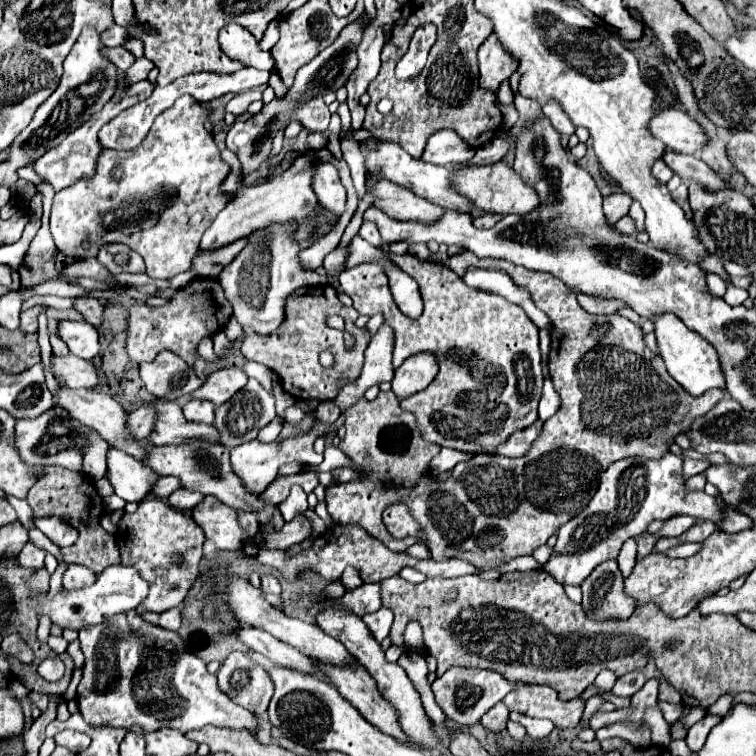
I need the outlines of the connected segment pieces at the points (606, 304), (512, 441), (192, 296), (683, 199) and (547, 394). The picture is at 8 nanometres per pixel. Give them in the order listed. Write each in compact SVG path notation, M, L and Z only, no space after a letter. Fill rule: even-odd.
M576 291L576 297L578 297L578 303L582 305L582 309L586 309L588 313L596 313L596 315L608 315L608 313L616 313L622 307L628 307L620 299L602 299L596 295L582 293L582 291Z
M538 419L538 421L532 423L530 427L522 429L522 431L514 431L512 437L506 439L506 443L502 441L502 443L496 447L496 453L498 453L498 455L506 455L506 457L520 457L520 455L524 455L526 449L528 449L528 445L532 445L532 441L538 437L540 427L542 427L542 421Z
M194 279L184 289L178 289L172 299L162 307L148 307L144 303L134 303L128 309L128 329L126 329L126 353L130 361L144 363L156 359L160 351L174 351L188 367L194 367L200 359L198 343L204 337L214 337L224 329L232 317L232 305L224 297L224 289L216 279ZM214 287L218 287L218 299L214 297Z
M682 183L674 193L672 193L672 199L684 209L684 213L686 213L686 217L688 219L692 219L692 211L690 211L690 205L688 205L688 187Z
M546 375L546 379L544 379L544 387L542 387L540 405L538 405L538 415L540 415L540 419L542 419L542 421L546 421L548 417L552 417L552 415L554 415L556 407L560 405L560 401L558 401L558 399L560 399L560 397L558 397L558 393L554 391L552 381L550 381L550 379L548 379L548 375Z

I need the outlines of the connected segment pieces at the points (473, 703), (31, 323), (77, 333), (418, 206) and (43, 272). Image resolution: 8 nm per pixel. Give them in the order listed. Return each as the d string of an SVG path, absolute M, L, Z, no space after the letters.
M448 669L448 673L444 673L442 677L438 677L432 683L432 691L436 697L438 707L444 711L444 715L458 725L474 725L480 721L480 717L492 709L496 703L502 701L502 697L514 689L518 689L524 683L512 683L506 677L502 677L496 671L488 671L488 669Z
M34 305L34 307L20 313L20 331L22 333L34 333L38 329L36 317L38 317L40 309L42 309L42 305Z
M60 321L58 335L72 355L82 359L94 359L98 355L100 343L94 325L88 325L86 321Z
M380 179L378 183L374 183L372 193L372 205L398 221L432 223L444 213L440 205L434 205L424 197L416 197L410 189L404 189L392 181Z
M26 165L24 169L20 169L20 179L26 179L30 183L36 185L36 189L44 195L43 213L41 217L42 225L34 237L34 241L30 243L24 261L18 269L20 279L22 279L22 289L34 289L38 285L42 285L44 281L50 279L64 279L70 285L78 285L78 277L64 277L64 261L62 255L58 253L52 235L49 229L49 217L52 206L52 197L54 197L54 189L50 185L40 183L40 177L34 173L32 165Z

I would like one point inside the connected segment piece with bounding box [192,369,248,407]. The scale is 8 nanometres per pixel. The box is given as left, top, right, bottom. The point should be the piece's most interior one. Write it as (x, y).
(221, 385)

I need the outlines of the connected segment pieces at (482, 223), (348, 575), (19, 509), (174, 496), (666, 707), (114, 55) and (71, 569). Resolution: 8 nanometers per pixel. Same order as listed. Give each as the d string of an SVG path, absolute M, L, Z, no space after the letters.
M485 213L483 216L474 219L474 226L476 228L489 229L494 227L502 218L503 216L500 214Z
M348 567L348 571L344 571L344 575L342 575L342 583L344 583L346 591L352 591L352 589L356 589L356 587L362 585L362 581L360 581L356 569L352 569L352 567Z
M15 497L8 498L9 503L16 511L16 515L18 515L18 521L22 523L22 527L24 529L28 529L28 531L32 531L36 525L34 525L34 515L32 515L32 509L28 505L25 499L17 499Z
M176 489L174 493L170 493L168 503L174 509L192 509L192 507L196 507L196 503L200 503L200 499L202 499L200 493L192 493L192 491L186 491L186 489Z
M658 699L658 707L660 707L660 711L662 711L662 715L664 715L664 719L666 719L668 723L676 723L676 719L678 719L680 713L682 713L678 705L666 703L666 701L662 701L662 699Z
M104 47L102 53L110 59L110 63L116 63L118 71L122 71L122 73L124 73L124 71L126 71L134 61L136 61L136 57L134 57L128 49L124 49L124 47L116 47L116 49Z
M70 563L62 575L62 583L66 589L78 589L78 587L84 587L84 585L90 585L94 581L94 573L84 567L84 565L78 565L78 563Z

